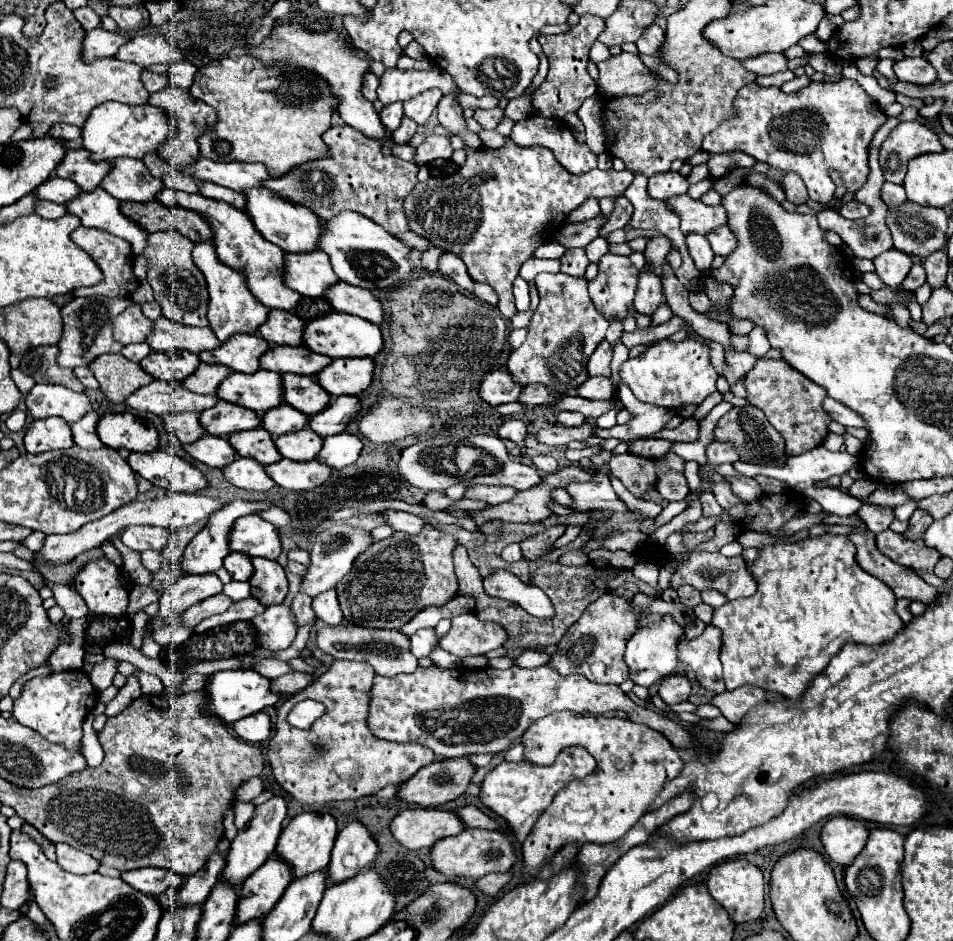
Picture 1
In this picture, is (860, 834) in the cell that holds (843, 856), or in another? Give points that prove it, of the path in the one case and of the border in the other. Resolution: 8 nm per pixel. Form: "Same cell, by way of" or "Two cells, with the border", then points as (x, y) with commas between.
Same cell, by way of (840, 846)

